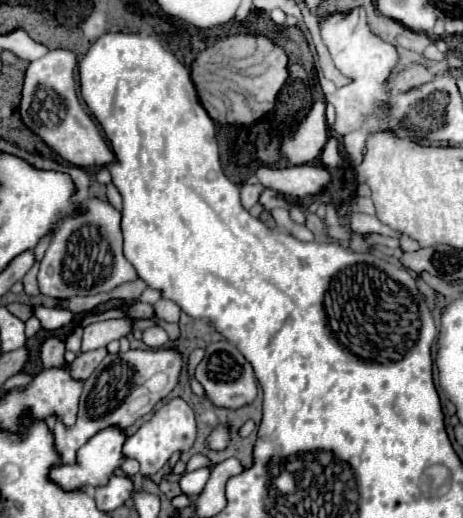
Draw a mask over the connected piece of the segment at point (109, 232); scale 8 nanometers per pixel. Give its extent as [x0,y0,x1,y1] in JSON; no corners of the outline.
[37,198,135,300]

